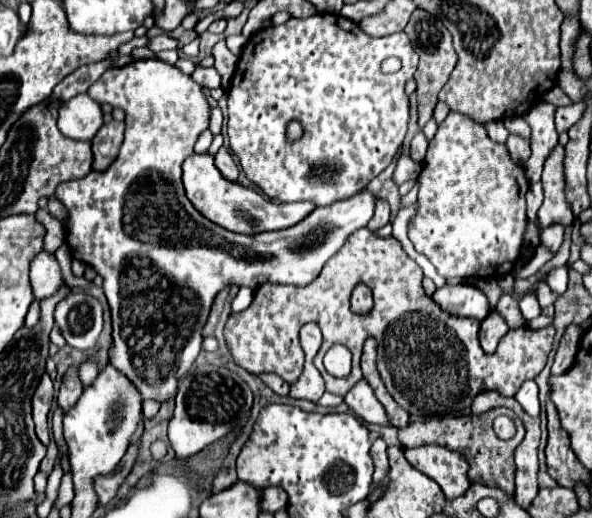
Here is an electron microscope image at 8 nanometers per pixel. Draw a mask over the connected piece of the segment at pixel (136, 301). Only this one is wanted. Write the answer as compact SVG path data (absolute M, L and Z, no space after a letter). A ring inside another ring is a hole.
M134 60L122 68L112 68L108 70L106 74L102 74L102 78L90 86L88 94L96 100L96 102L108 102L116 108L122 108L126 112L126 136L124 136L124 142L120 146L120 154L116 158L116 162L106 170L106 172L90 172L86 178L80 178L80 180L68 180L68 182L62 182L58 188L56 188L56 196L58 200L68 208L70 212L70 218L66 222L66 230L68 230L68 244L70 244L70 252L74 258L90 264L96 268L96 272L104 278L104 294L108 298L108 304L110 304L110 312L112 312L112 346L108 350L108 356L110 356L110 362L120 370L124 372L134 384L136 388L140 390L142 398L144 400L160 400L160 402L166 402L168 398L172 398L176 394L176 386L178 386L178 378L182 378L190 366L194 364L194 354L199 355L202 348L202 328L208 320L208 314L210 314L210 308L214 304L214 298L218 296L218 292L226 286L248 286L252 290L256 290L260 284L264 282L276 282L276 284L294 284L294 286L306 286L310 284L318 274L320 270L324 268L324 264L344 246L344 242L348 240L348 236L352 232L356 232L358 228L364 228L370 218L374 216L374 206L376 206L376 194L372 194L370 190L362 190L346 200L340 200L340 202L334 202L330 206L320 206L316 208L308 218L304 218L298 226L292 226L292 228L286 228L286 230L278 230L278 232L260 232L260 234L234 234L234 232L228 232L220 226L216 226L214 222L206 220L192 204L190 200L186 198L184 194L184 186L182 186L182 162L194 154L194 142L198 140L198 134L202 134L202 130L208 128L210 124L210 104L206 100L206 94L204 94L204 88L198 86L192 76L180 72L176 66L172 64L166 64L162 60Z

